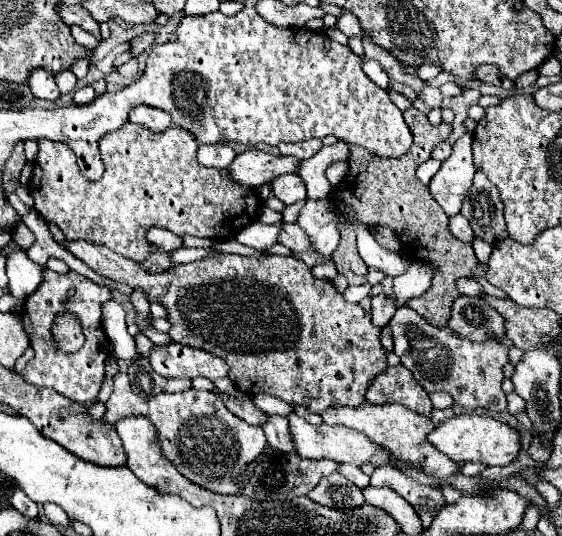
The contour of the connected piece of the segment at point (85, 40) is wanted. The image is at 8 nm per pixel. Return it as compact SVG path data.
M71 26L71 36L73 36L73 40L75 40L77 44L81 44L81 46L85 46L85 48L89 48L89 50L93 50L95 46L99 46L99 40L93 38L89 32L85 32L85 30L79 28L79 26Z

